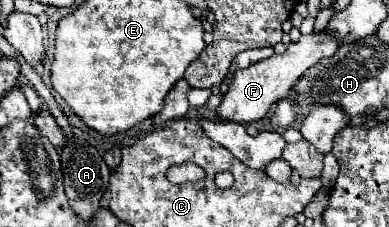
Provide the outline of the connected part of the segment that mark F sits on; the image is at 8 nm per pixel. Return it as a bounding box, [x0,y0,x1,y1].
[216,33,340,123]

